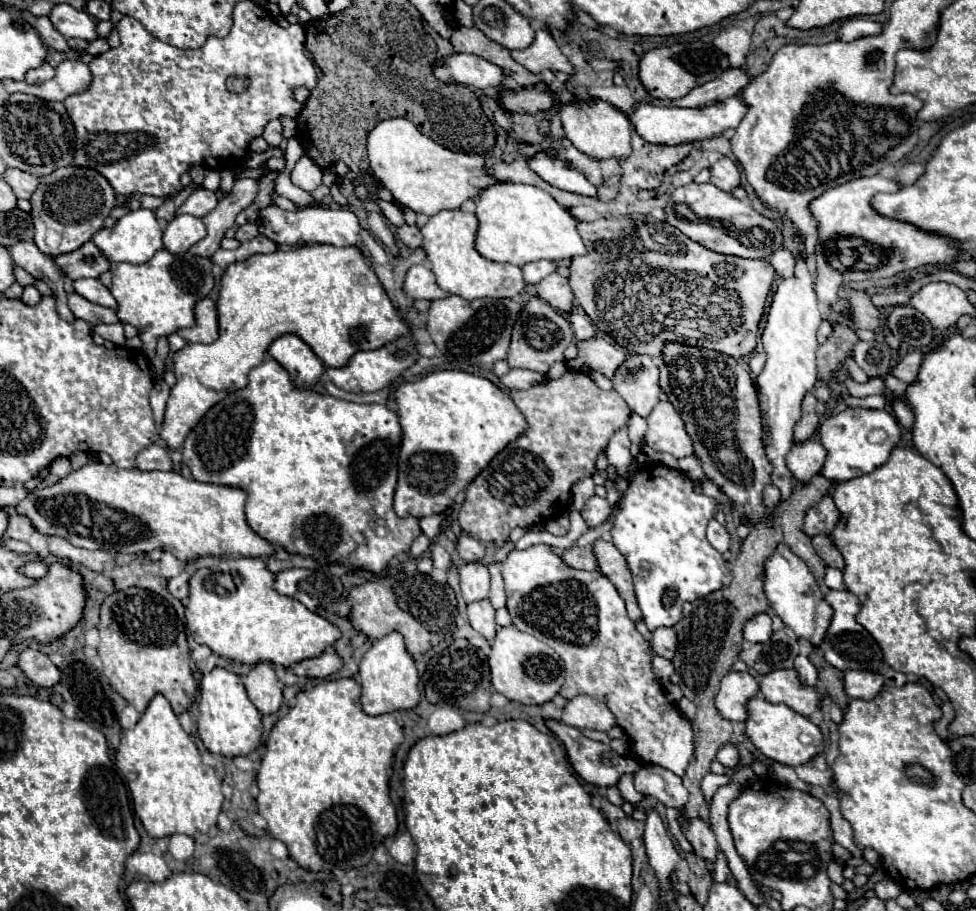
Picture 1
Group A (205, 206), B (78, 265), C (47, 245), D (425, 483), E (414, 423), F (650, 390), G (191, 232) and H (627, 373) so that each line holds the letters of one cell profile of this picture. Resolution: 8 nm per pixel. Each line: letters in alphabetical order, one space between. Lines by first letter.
A
B
C
D E
F H
G

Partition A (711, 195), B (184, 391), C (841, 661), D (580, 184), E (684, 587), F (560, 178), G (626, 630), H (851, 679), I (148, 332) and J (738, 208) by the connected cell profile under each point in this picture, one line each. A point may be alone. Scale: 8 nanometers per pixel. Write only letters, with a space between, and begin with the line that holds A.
A J
B
C
D F
E
G
H
I

